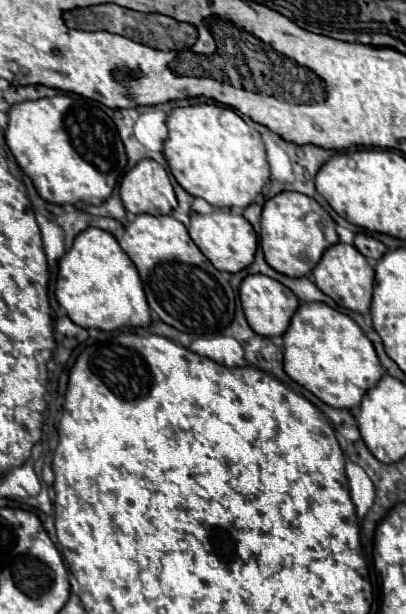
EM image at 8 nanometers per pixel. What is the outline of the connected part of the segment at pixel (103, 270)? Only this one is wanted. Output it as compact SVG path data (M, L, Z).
M87 228L87 232L75 236L73 246L59 262L55 296L67 316L83 328L119 330L123 326L149 326L151 322L137 268L121 250L115 236L101 228Z

